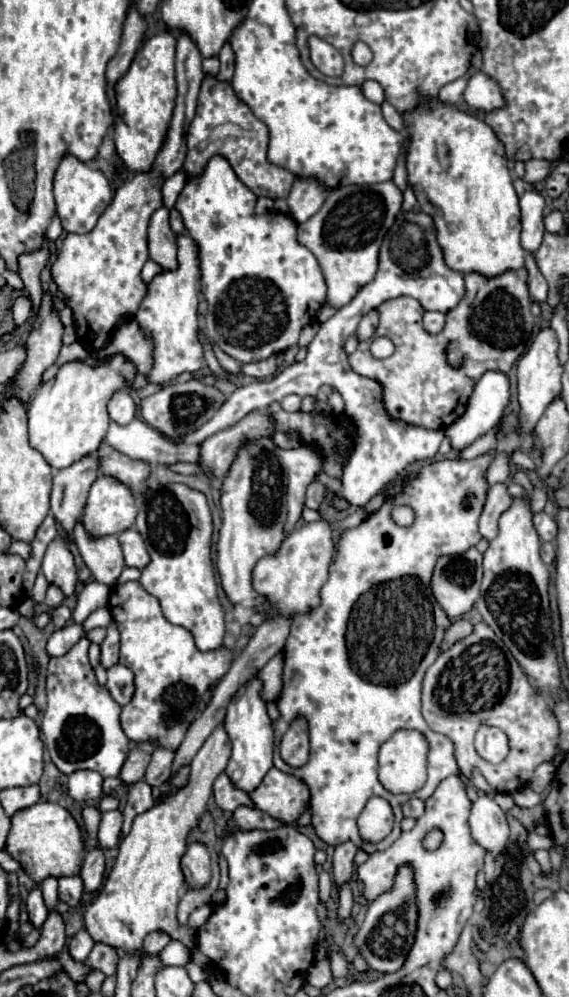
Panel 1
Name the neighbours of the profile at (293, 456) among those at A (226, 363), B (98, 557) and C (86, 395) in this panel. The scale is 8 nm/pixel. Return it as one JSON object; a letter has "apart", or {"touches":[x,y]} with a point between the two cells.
{"A":"apart","B":"apart","C":"apart"}

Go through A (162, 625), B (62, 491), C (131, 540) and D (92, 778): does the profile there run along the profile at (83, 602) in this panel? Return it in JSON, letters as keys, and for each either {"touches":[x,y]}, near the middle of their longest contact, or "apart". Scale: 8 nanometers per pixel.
{"A":{"touches":[109,597]},"B":"apart","C":"apart","D":"apart"}

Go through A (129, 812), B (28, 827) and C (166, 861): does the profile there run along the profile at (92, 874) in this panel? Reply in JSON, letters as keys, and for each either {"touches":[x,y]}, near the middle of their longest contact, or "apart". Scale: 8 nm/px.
{"A":"apart","B":{"touches":[81,862]},"C":{"touches":[103,882]}}

